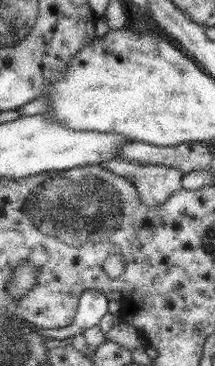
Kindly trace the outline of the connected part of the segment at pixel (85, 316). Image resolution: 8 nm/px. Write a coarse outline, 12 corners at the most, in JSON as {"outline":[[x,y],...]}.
{"outline":[[82,290],[75,316],[65,328],[31,330],[43,338],[64,340],[97,326],[107,299]]}

